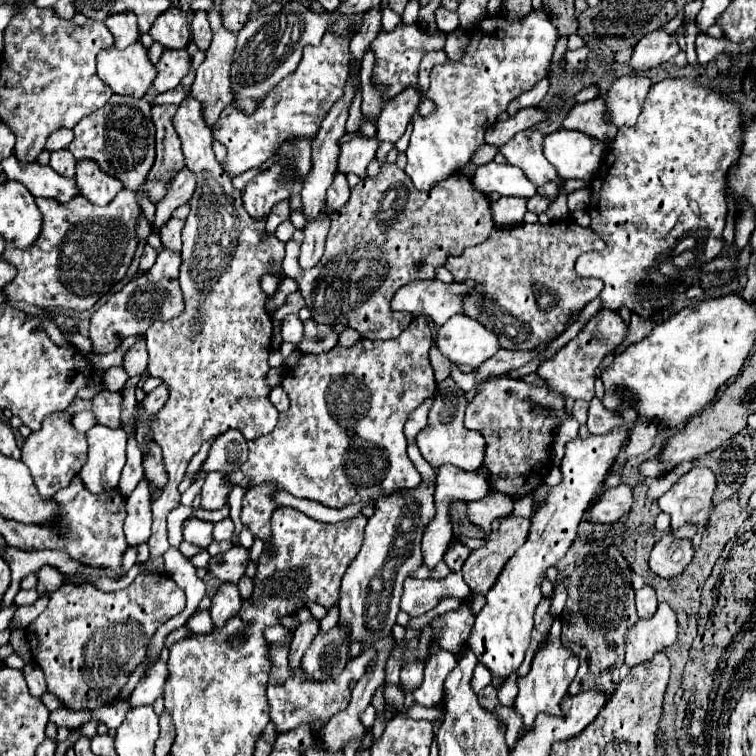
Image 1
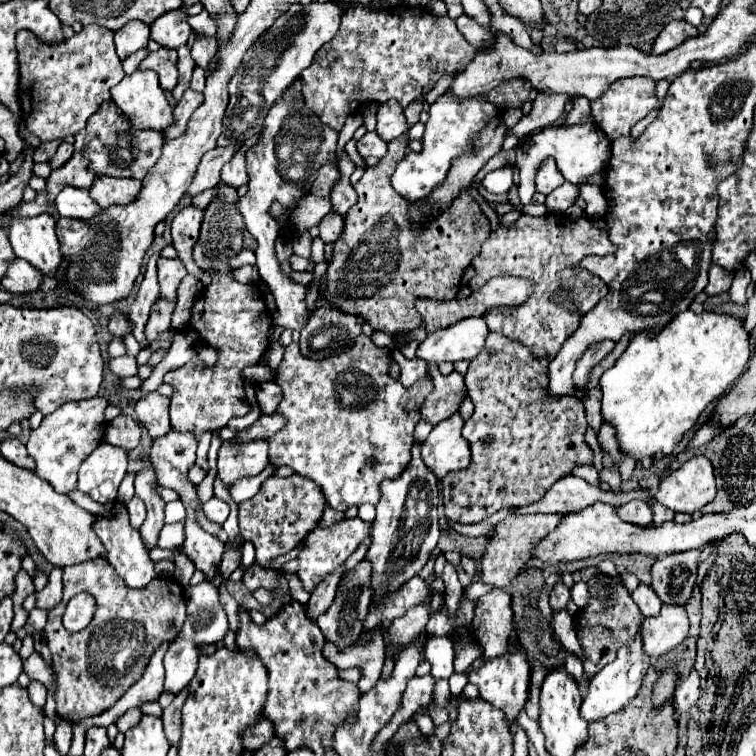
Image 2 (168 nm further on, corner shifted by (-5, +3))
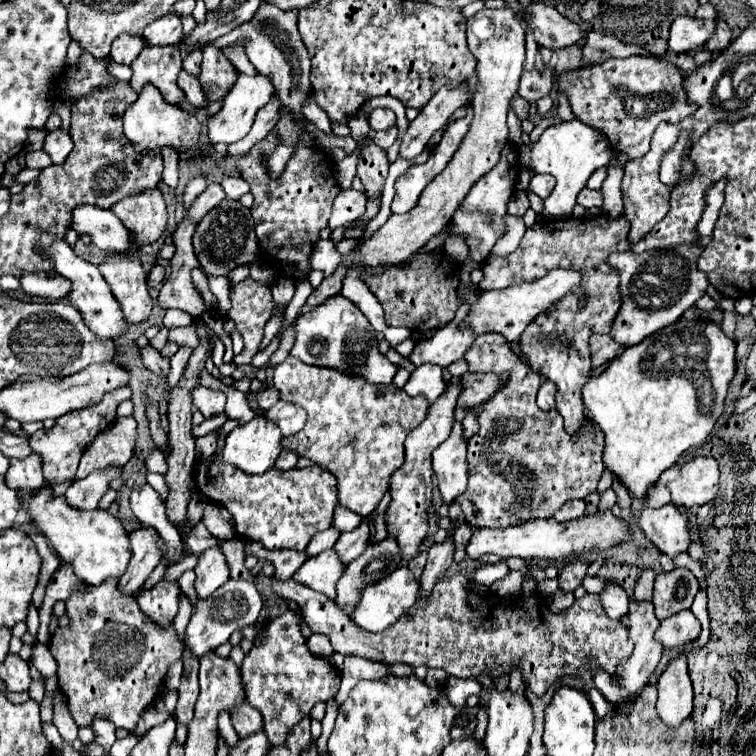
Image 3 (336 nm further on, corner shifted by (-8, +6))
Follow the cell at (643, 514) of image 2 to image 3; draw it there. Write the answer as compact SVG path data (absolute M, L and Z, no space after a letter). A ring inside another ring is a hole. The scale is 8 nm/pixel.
M675 504L661 508L643 508L635 514L635 524L665 554L677 556L689 548L687 518L677 512Z

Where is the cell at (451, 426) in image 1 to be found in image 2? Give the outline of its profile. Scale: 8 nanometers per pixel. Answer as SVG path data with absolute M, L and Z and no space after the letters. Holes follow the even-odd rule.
M456 413L450 419L444 419L444 423L434 425L422 445L422 459L438 479L444 479L450 471L466 469L470 463L468 441L462 437L462 425L464 421Z

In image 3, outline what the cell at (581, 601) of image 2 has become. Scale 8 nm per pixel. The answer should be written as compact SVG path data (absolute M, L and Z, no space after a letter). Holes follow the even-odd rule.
M605 584L605 588L597 594L603 602L603 610L609 618L621 618L629 612L629 596L617 584Z

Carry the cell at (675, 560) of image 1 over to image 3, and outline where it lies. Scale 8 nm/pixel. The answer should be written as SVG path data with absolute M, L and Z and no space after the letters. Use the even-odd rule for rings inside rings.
M673 568L661 572L655 580L655 614L659 620L665 620L681 610L691 608L693 598L699 590L699 582L689 568Z

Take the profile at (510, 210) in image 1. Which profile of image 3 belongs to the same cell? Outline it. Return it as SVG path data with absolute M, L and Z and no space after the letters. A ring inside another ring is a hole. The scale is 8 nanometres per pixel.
M581 120L561 122L555 126L549 126L537 142L525 144L519 148L519 164L521 168L527 168L533 174L547 172L557 178L557 186L551 192L551 196L545 200L543 216L551 218L567 218L571 216L571 210L575 206L575 198L579 190L587 184L587 178L601 166L607 166L611 156L611 144L609 140L595 128L583 124Z

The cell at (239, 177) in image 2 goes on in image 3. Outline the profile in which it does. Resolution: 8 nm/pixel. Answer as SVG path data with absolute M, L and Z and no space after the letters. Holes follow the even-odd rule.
M227 176L219 184L225 190L227 198L233 198L233 200L239 200L245 192L249 192L249 184L241 176Z

